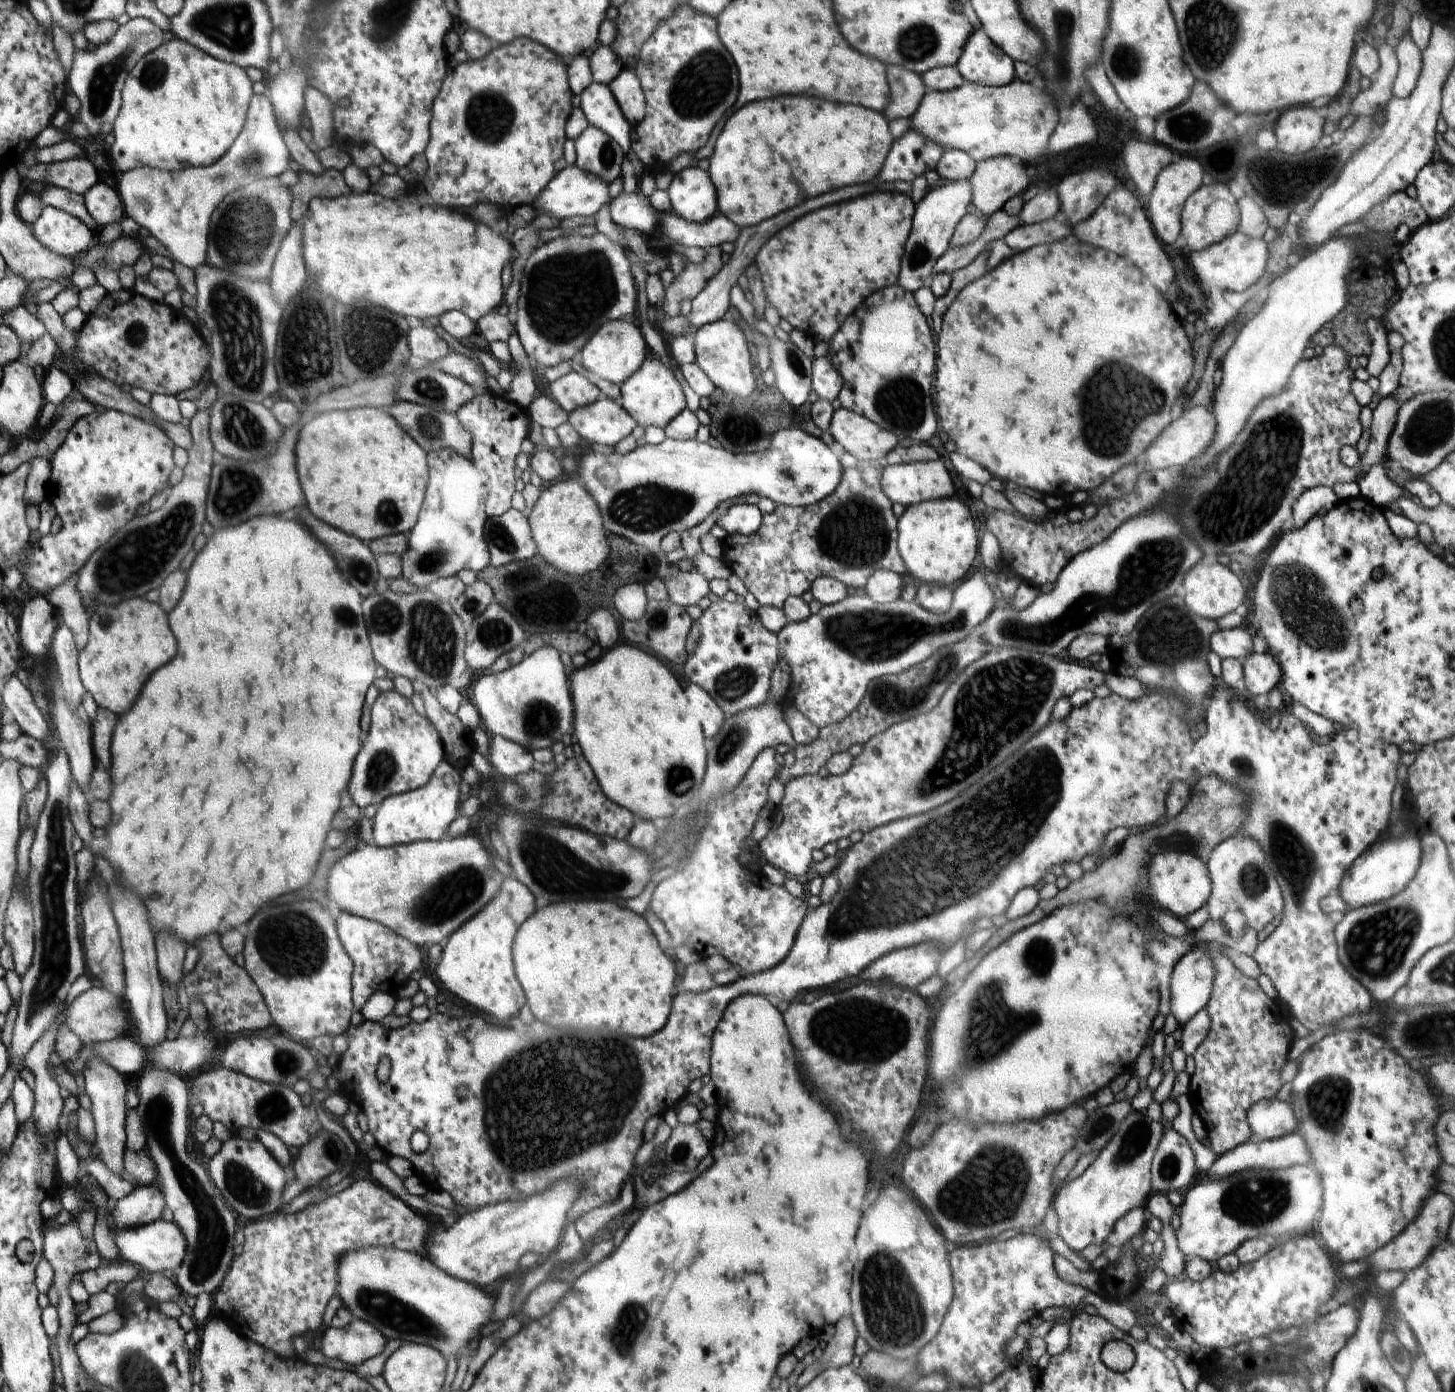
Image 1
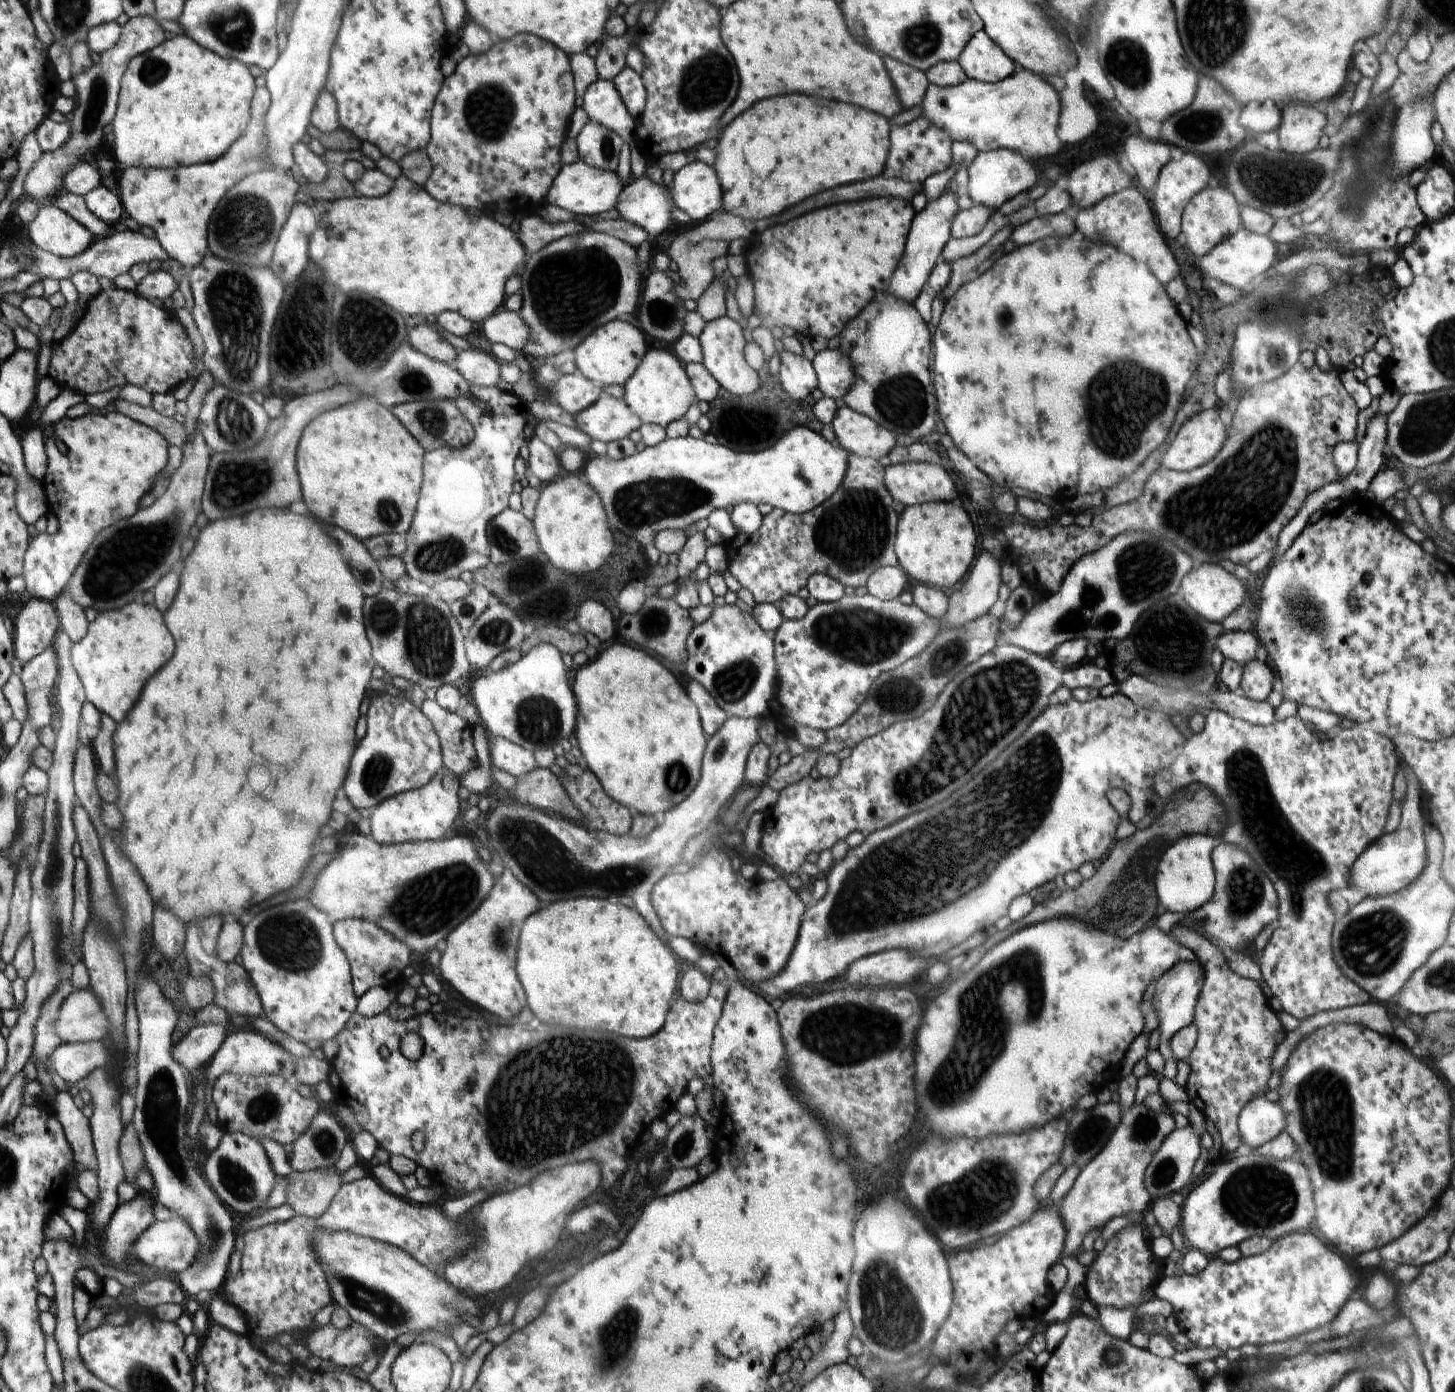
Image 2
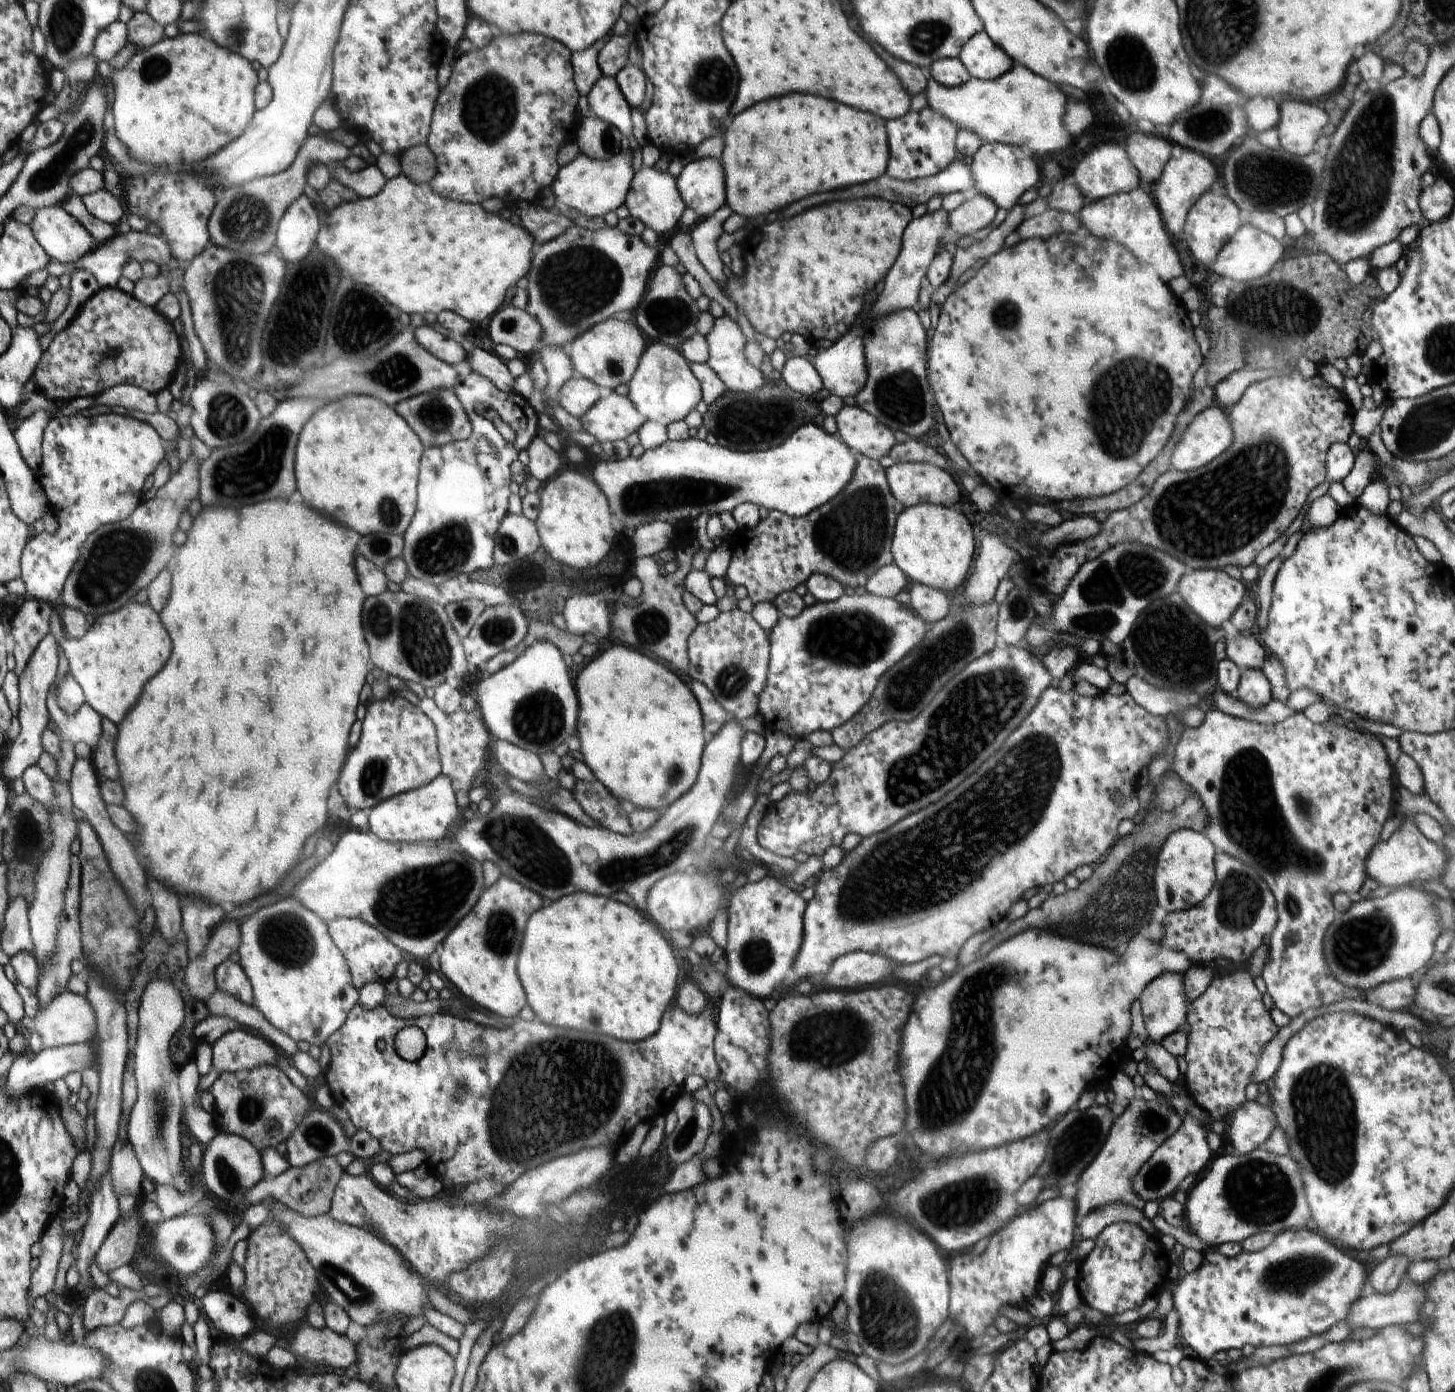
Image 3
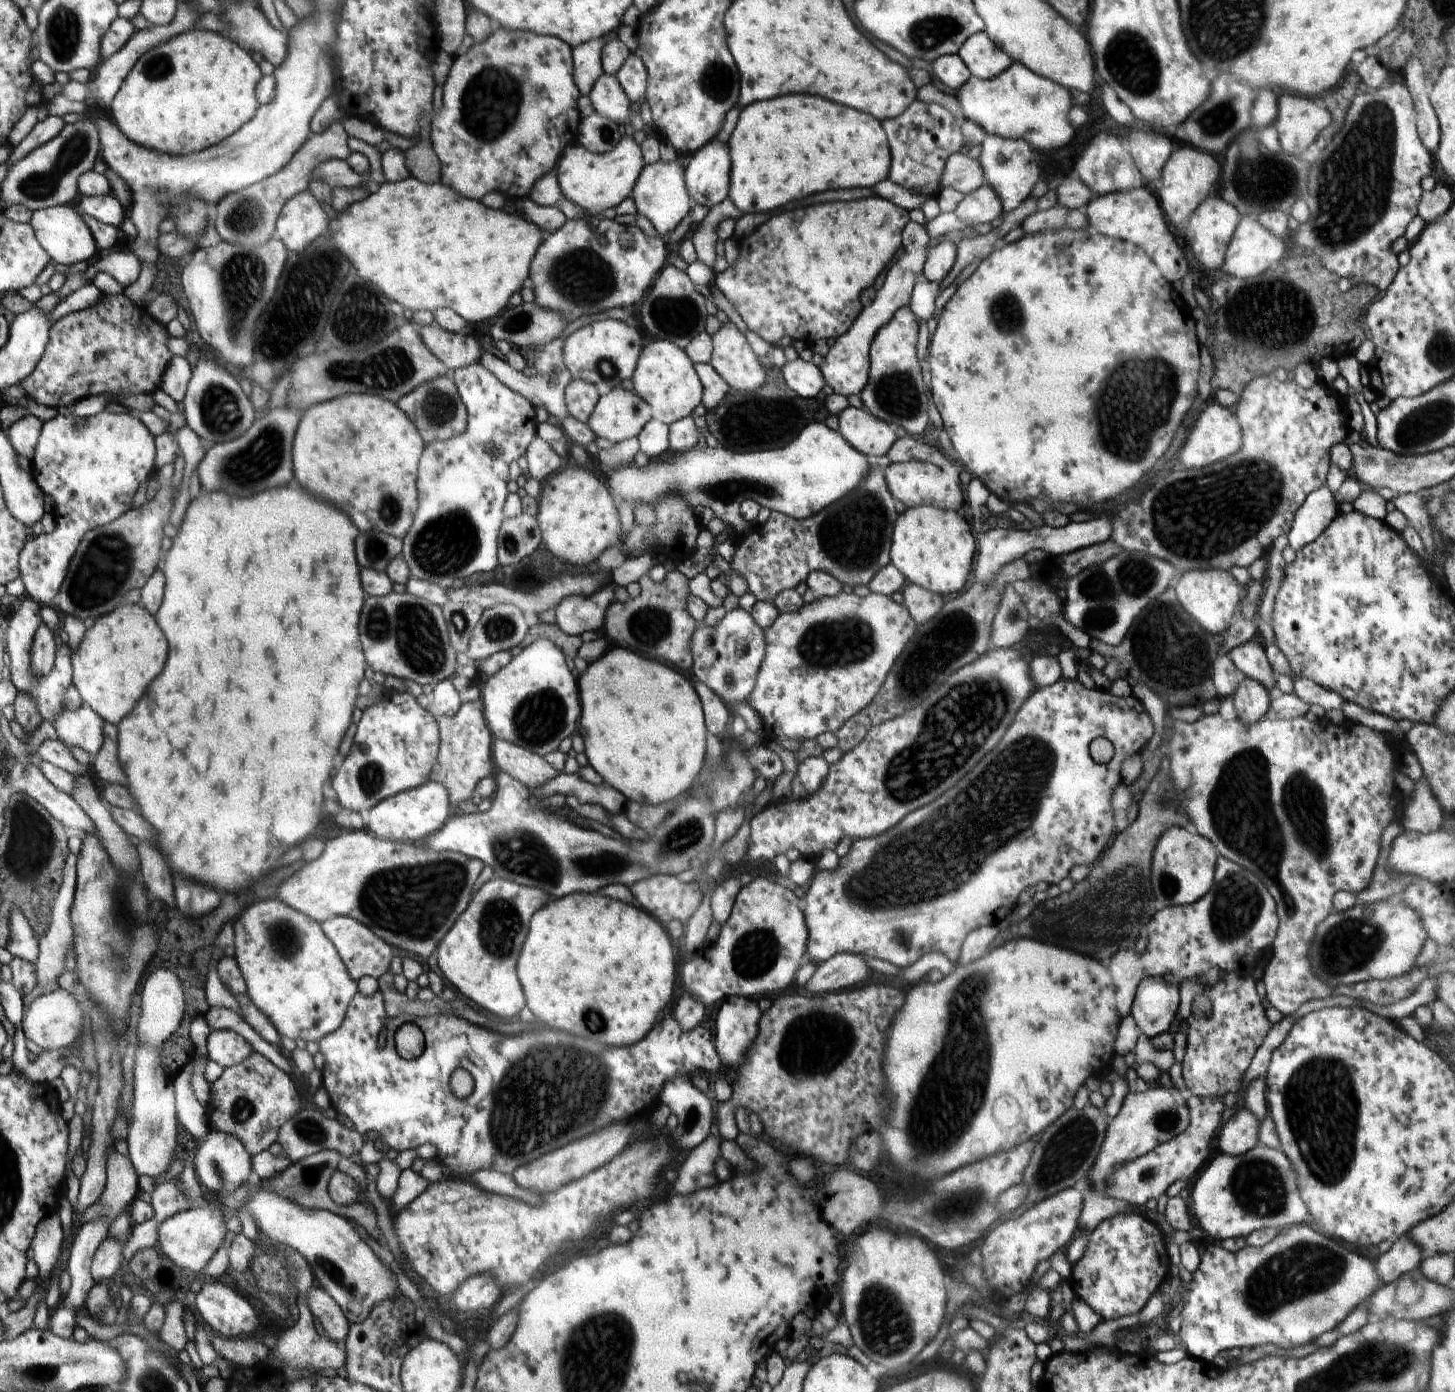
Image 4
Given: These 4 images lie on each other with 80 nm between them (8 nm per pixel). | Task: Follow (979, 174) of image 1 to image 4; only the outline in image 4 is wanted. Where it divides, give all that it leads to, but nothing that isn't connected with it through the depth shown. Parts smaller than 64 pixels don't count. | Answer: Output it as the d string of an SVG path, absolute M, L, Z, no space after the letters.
M988 135L983 138L982 151L977 161L982 167L985 183L998 195L1003 204L1003 214L1014 210L1022 201L1030 197L1032 188L1040 181L1040 169L1036 158L1036 152L1022 139L1003 139L996 135Z

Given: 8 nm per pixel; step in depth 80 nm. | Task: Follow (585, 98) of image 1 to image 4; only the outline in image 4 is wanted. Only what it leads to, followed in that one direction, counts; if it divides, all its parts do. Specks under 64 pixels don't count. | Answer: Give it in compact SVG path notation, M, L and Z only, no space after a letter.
M602 73L588 95L598 114L625 124L630 116L630 102L616 75Z

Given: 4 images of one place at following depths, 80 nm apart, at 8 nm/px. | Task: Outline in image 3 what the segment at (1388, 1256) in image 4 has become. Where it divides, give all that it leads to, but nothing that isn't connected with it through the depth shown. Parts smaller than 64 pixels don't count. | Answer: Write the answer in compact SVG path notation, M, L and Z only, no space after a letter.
M1388 1255L1376 1268L1370 1272L1367 1282L1373 1286L1373 1291L1378 1294L1392 1294L1404 1276L1408 1260L1406 1258L1392 1258Z

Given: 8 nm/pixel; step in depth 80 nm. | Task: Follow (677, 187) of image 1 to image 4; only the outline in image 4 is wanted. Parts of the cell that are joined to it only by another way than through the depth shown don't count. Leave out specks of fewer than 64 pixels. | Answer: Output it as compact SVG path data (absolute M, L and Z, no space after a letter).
M711 141L690 156L686 186L692 203L713 207L730 197L732 162L727 144Z

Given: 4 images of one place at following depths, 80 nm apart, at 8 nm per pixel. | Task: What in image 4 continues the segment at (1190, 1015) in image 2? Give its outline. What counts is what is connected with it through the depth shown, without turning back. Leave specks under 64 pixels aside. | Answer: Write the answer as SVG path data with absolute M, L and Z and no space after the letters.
M1146 976L1138 984L1130 1013L1146 1037L1165 1033L1177 1021L1179 1004L1172 995L1171 988L1160 977Z

